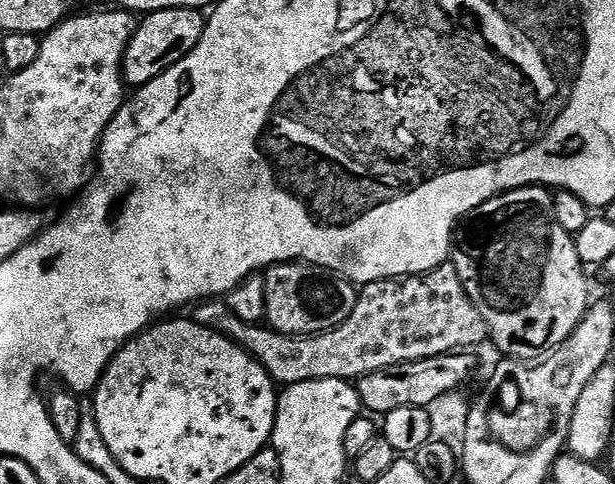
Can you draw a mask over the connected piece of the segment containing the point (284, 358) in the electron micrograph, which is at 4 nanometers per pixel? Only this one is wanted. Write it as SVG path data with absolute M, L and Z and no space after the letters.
M451 260L427 274L366 283L358 291L349 320L324 334L282 334L266 324L237 320L223 300L204 300L194 310L194 321L234 340L262 364L272 382L283 388L305 380L358 380L397 364L467 352L489 338L485 320L469 300Z

